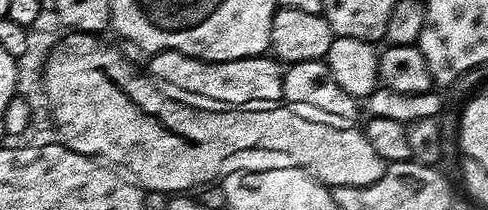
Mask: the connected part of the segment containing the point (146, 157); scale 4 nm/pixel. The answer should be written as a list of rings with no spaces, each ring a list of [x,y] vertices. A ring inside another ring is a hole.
[[[69,31],[61,35],[44,67],[44,99],[48,101],[48,111],[52,113],[59,143],[78,154],[123,170],[149,193],[184,194],[211,185],[215,181],[212,179],[221,175],[220,167],[235,152],[250,148],[261,148],[264,152],[277,152],[285,156],[288,159],[285,161],[303,172],[309,172],[315,180],[321,180],[331,189],[338,186],[370,186],[370,182],[378,182],[378,178],[382,178],[386,161],[378,158],[374,146],[366,142],[359,127],[327,125],[315,115],[303,116],[303,111],[292,106],[226,106],[226,88],[252,88],[262,94],[272,94],[276,101],[283,97],[284,74],[281,65],[267,55],[214,62],[195,60],[181,52],[158,52],[149,59],[152,61],[148,64],[148,72],[156,79],[151,80],[118,49],[111,48],[100,39],[104,38],[91,32]]]

